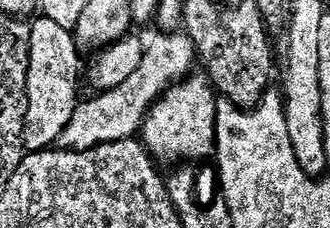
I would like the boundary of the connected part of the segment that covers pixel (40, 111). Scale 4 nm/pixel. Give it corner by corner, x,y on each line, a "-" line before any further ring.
44,16
38,17
38,22
35,21
32,23
31,26
31,40
29,41
29,79
27,80
27,92
29,93
29,107
27,108
27,116
25,117
25,137
23,139
25,143
25,149
29,152
36,152
38,150
46,149
47,147
50,147
53,143
56,143
58,136
63,132
63,128
67,128
67,124
72,120
73,113
79,109
79,97
77,98
77,69
80,68
81,62
79,59
77,59
77,49
79,49
78,43
75,41
74,35
70,33
70,31
64,30
63,28
59,28
59,24
55,24
53,21
51,21
50,18
46,18

